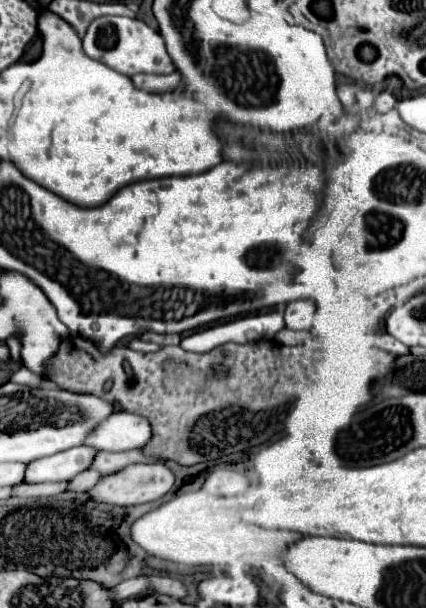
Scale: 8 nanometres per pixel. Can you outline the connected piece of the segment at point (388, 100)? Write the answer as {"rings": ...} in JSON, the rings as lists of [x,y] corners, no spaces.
{"rings":[[[383,91],[383,93],[379,93],[379,95],[375,97],[373,109],[375,109],[377,113],[387,113],[387,111],[391,111],[393,107],[395,107],[395,97],[393,97],[391,93]]]}

